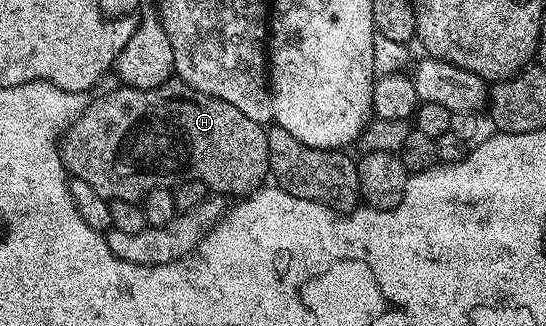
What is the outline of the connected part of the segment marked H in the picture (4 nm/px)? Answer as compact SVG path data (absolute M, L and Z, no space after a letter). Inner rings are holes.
M179 78L166 81L160 88L119 86L83 105L80 116L59 137L60 157L69 177L86 182L109 202L143 201L151 188L172 188L186 178L184 156L188 159L187 175L201 180L213 193L225 198L247 198L269 179L268 133L265 125L246 118L238 106L222 102L210 94L194 90Z

